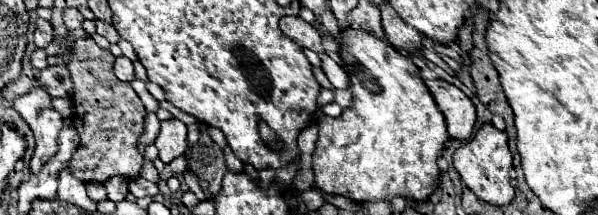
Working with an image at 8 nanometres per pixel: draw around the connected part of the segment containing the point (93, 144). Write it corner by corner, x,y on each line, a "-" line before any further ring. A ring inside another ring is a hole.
88,36
74,40
68,68
74,82
74,116
72,124
80,136
80,148
70,160
70,174
80,182
106,182
112,176
136,178
142,166
140,152
136,150
136,138
144,130
146,110
128,82
120,82
114,76
114,56
110,50
98,48

